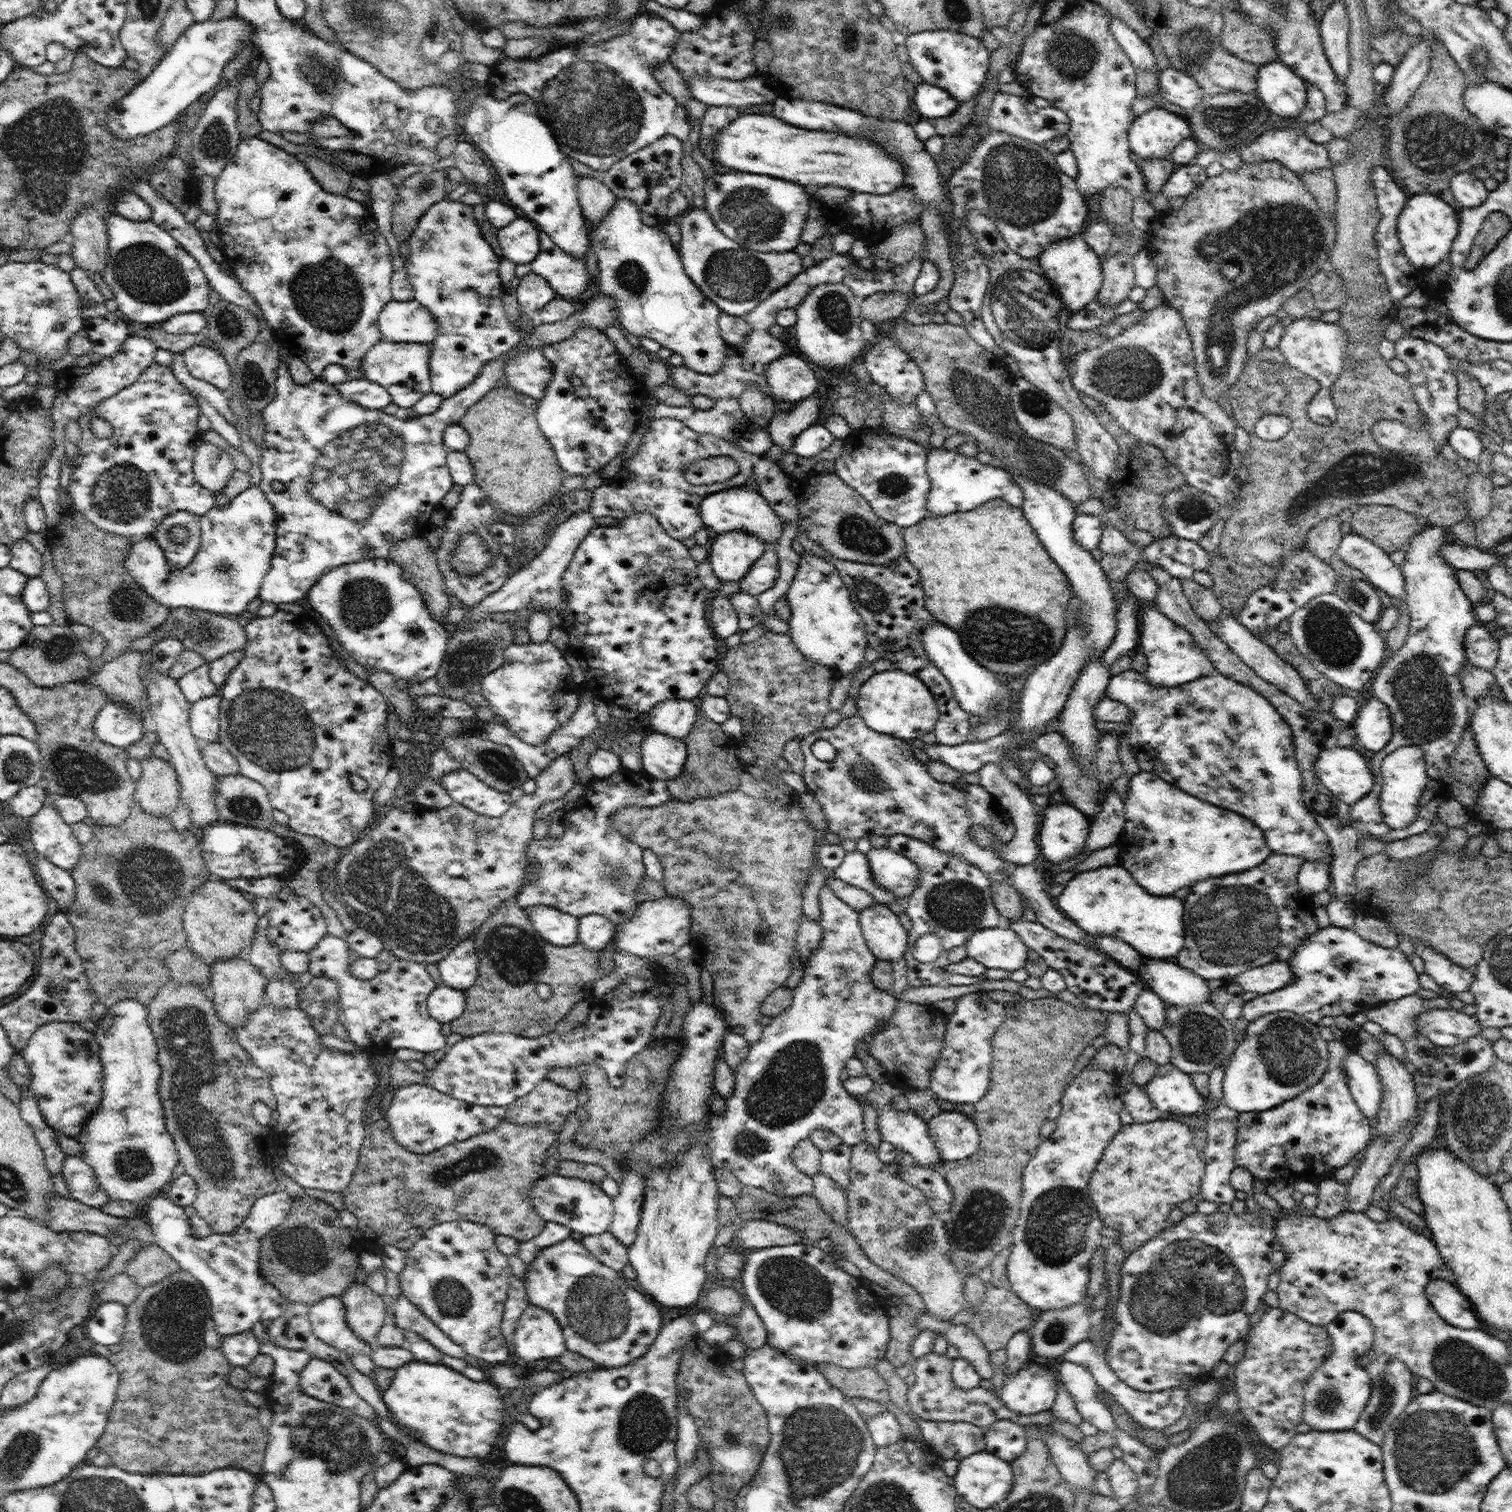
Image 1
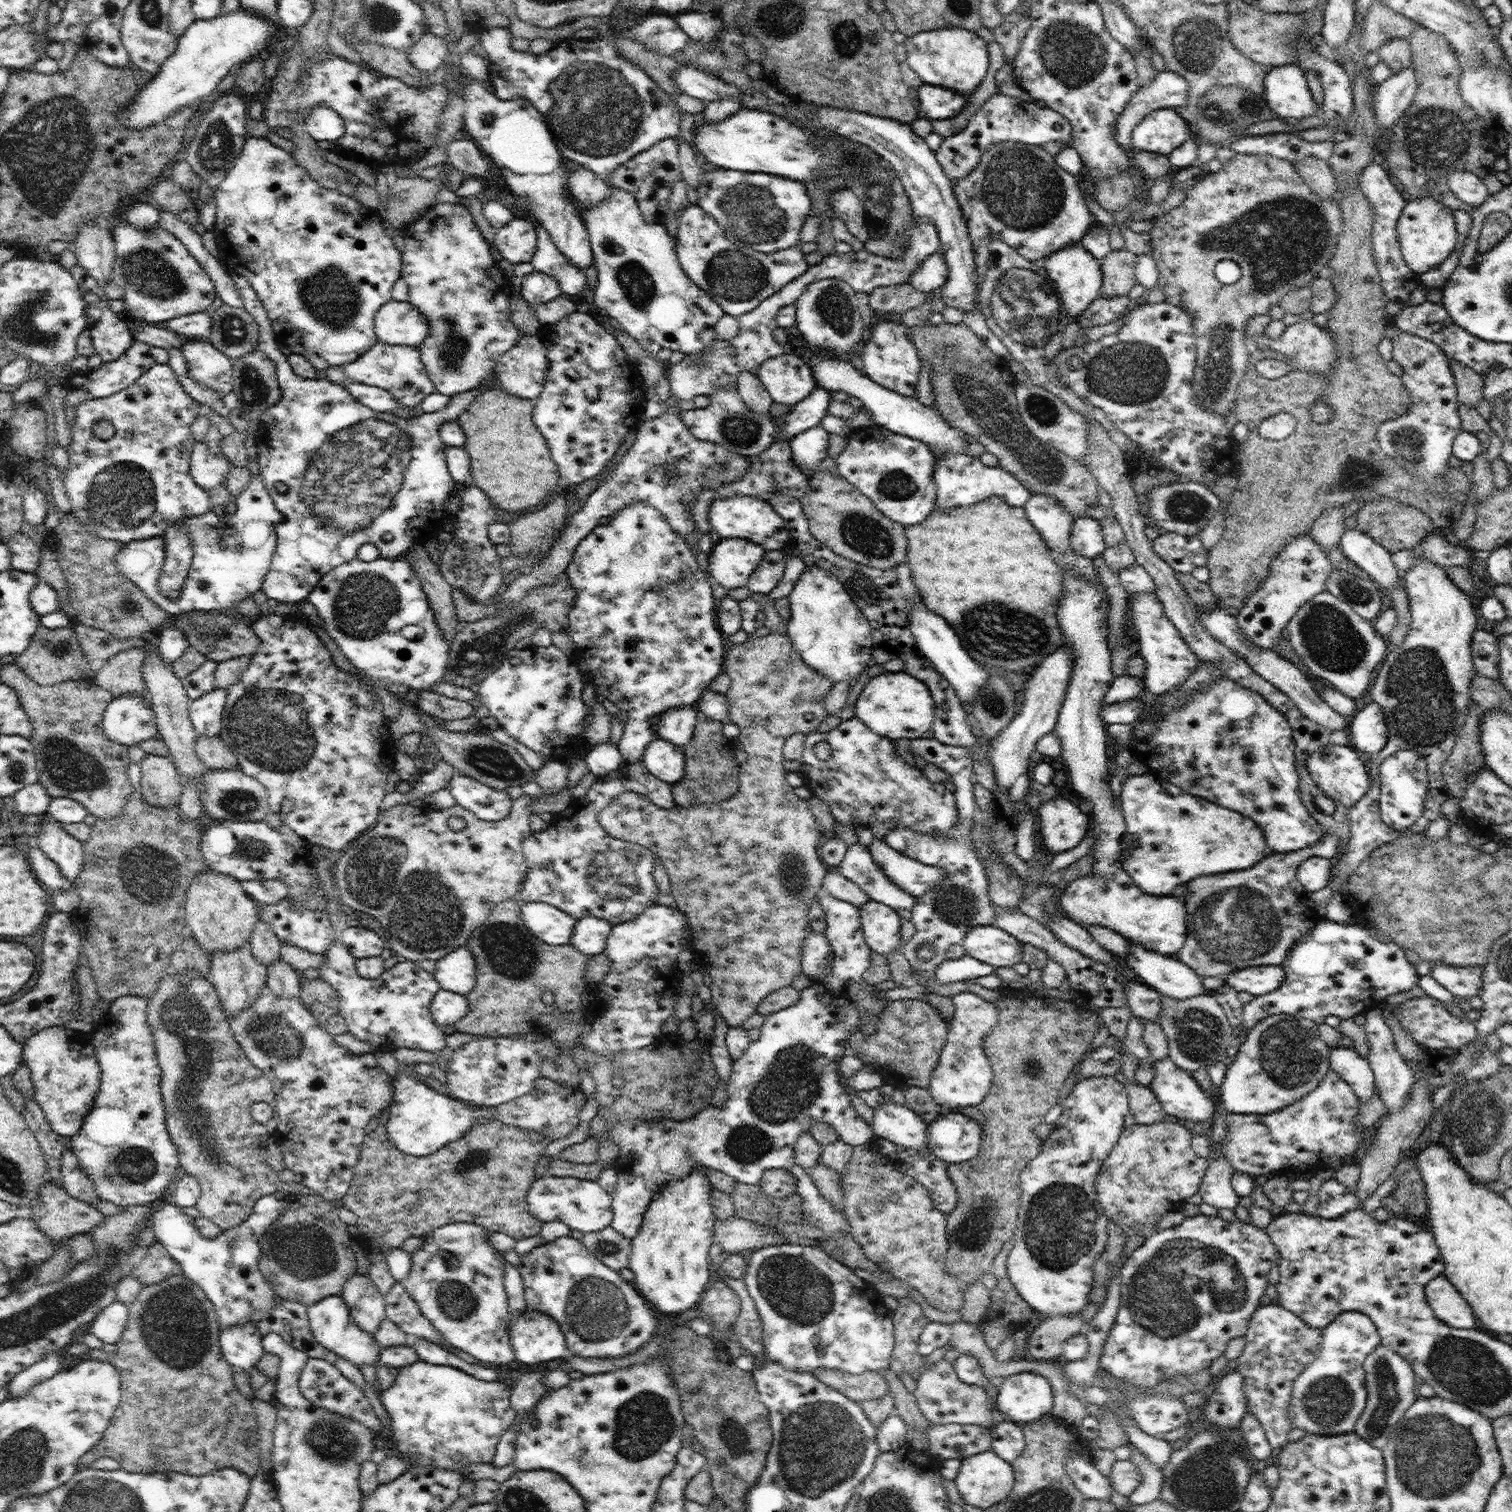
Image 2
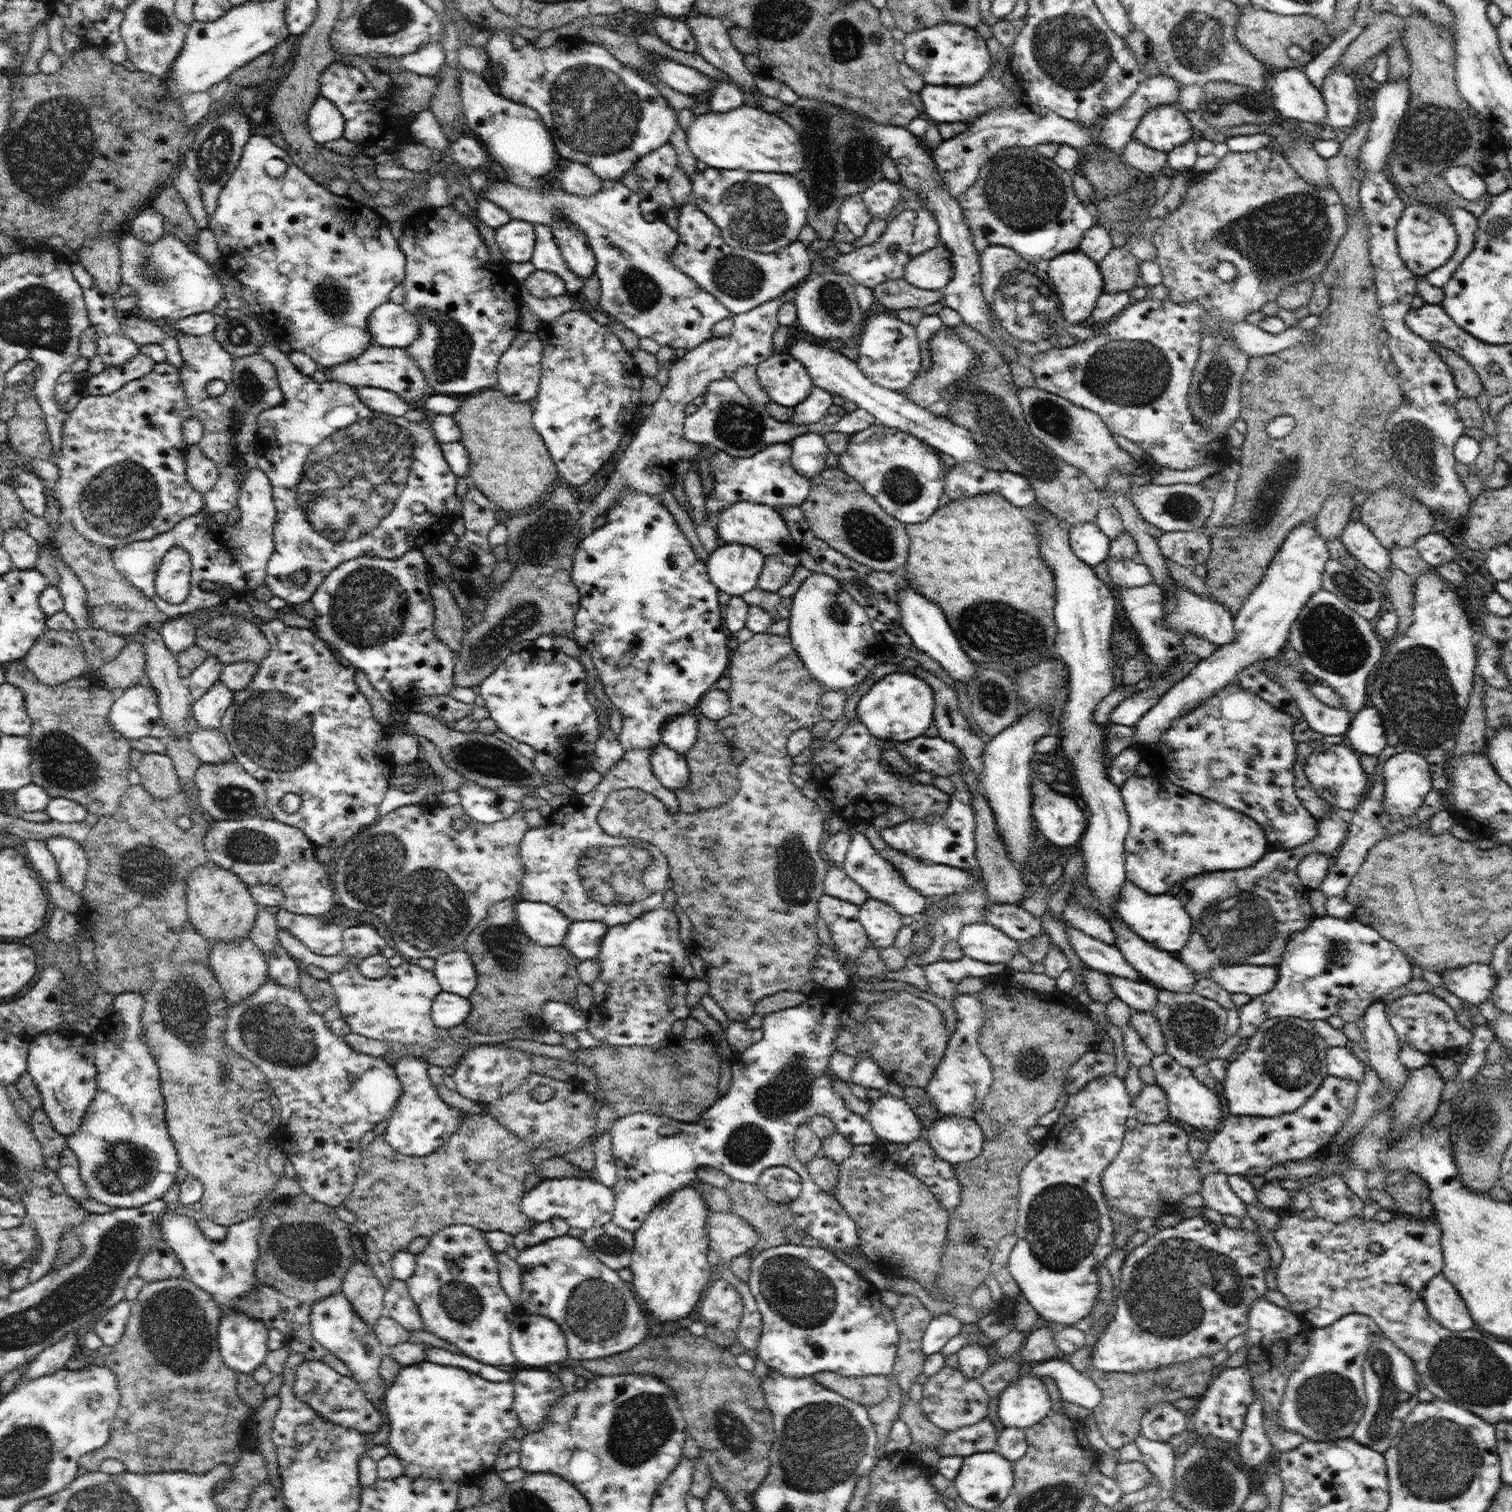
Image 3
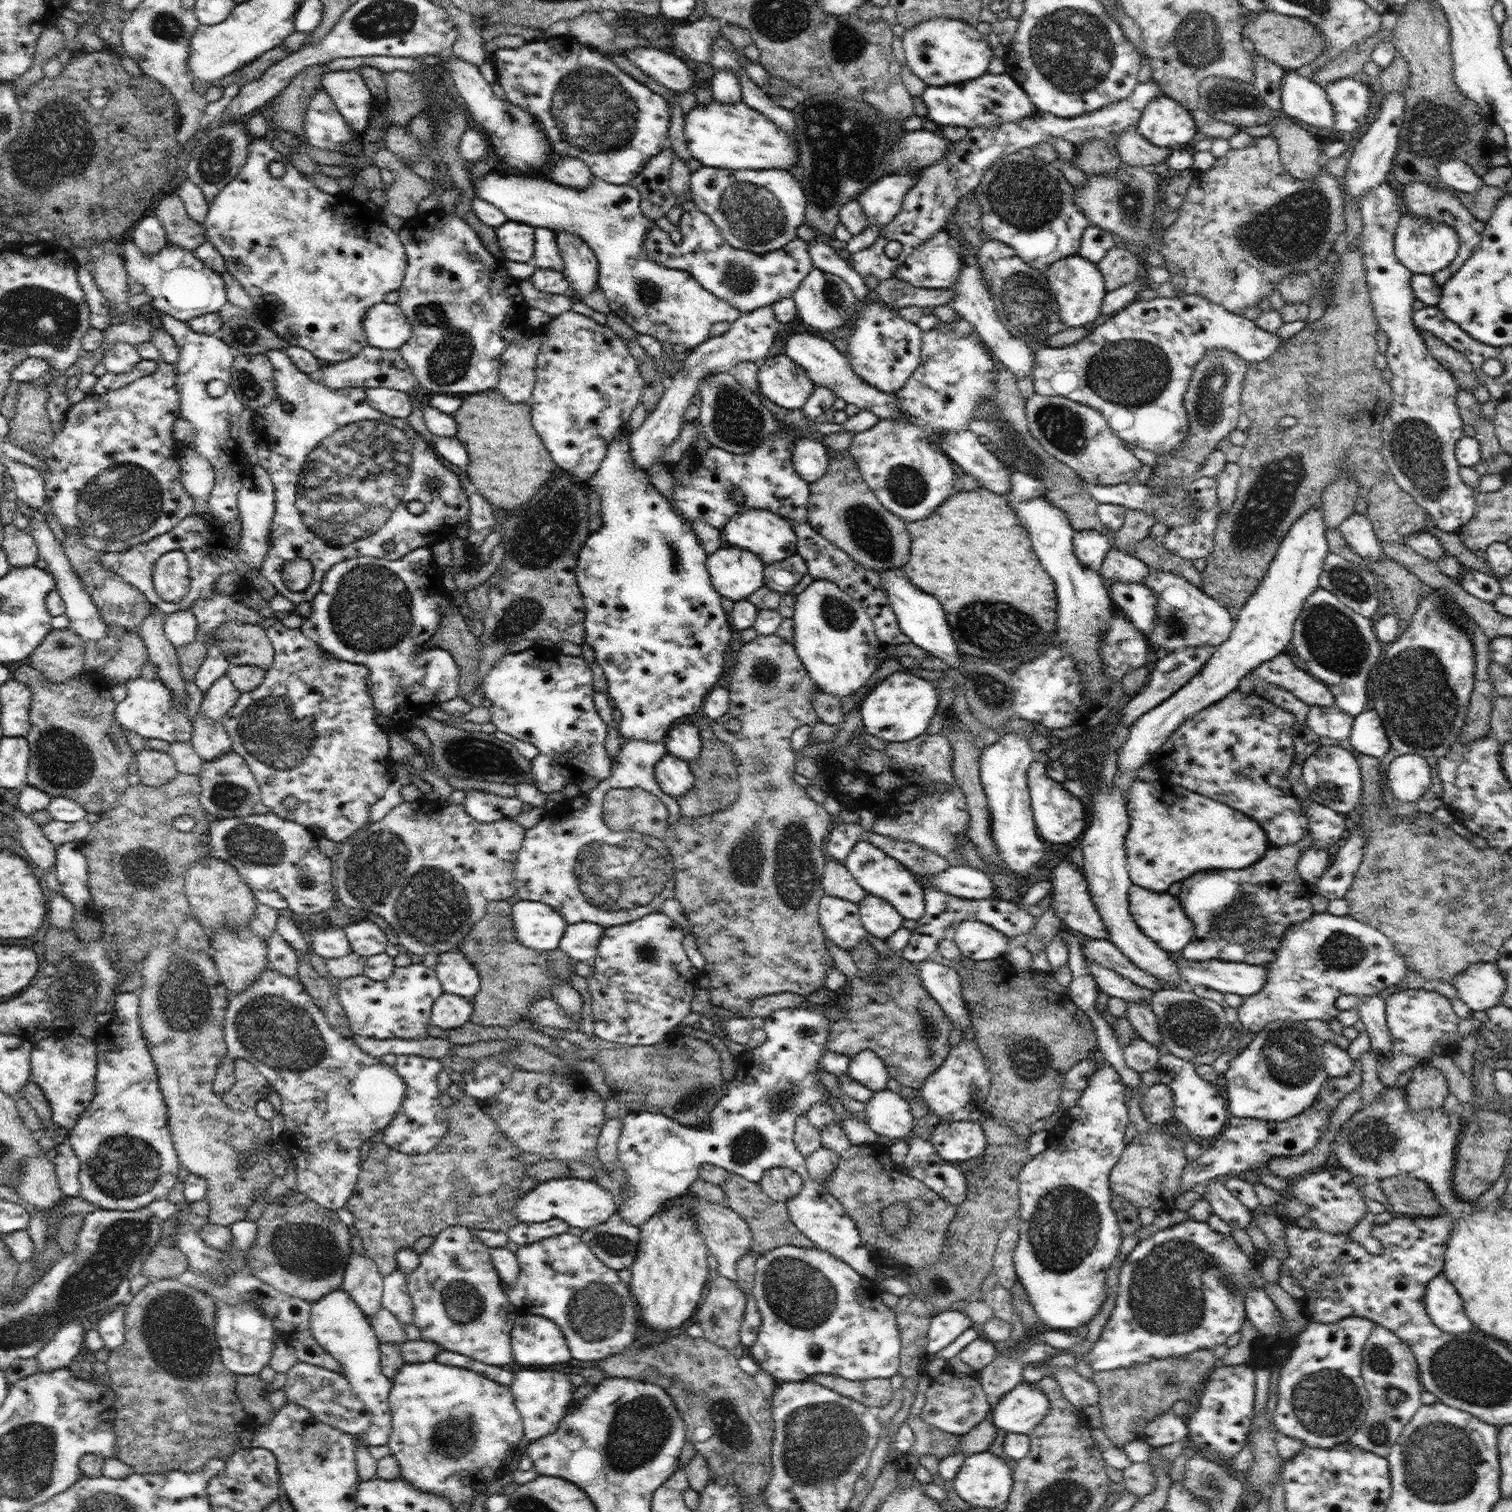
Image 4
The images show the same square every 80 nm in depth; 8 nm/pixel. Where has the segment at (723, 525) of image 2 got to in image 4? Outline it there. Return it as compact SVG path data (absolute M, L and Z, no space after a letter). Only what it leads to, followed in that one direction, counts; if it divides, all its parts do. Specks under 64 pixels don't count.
M749 508L739 512L724 525L722 534L725 545L749 550L758 555L763 564L786 560L797 552L797 536L792 522L763 508Z

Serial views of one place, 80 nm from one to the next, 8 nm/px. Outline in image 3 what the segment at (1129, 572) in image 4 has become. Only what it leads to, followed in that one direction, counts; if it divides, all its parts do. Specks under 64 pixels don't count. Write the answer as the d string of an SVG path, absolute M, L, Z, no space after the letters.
M1137 558L1107 559L1108 574L1116 588L1132 588L1153 582L1150 569Z

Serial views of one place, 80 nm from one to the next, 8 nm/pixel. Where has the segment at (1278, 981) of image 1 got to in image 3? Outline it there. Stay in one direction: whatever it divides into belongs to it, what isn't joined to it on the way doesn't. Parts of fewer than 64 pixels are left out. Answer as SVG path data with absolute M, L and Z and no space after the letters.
M1253 964L1216 965L1203 976L1209 976L1232 994L1243 992L1255 997L1272 990L1273 984L1276 984L1277 967Z

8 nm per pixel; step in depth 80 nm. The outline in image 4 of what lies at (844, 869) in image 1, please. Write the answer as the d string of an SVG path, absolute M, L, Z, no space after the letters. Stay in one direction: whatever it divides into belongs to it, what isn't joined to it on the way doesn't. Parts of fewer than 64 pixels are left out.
M859 840L842 863L868 895L887 900L905 919L916 921L925 913L925 890L917 876L871 842Z

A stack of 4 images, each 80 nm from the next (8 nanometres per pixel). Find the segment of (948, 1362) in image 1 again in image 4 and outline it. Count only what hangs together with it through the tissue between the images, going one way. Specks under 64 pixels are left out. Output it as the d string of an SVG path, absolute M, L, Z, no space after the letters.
M955 1370L931 1378L930 1386L925 1393L925 1400L921 1417L928 1424L957 1435L968 1434L992 1411L978 1377L968 1374L962 1375Z

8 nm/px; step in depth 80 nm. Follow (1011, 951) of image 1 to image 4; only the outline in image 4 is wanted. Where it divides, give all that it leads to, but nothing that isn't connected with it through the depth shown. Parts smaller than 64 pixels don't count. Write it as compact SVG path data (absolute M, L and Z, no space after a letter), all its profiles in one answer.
M963 920L959 925L955 926L951 937L958 945L961 956L971 958L973 961L1003 958L1010 950L1008 937L1003 932L998 932L992 926L979 920Z

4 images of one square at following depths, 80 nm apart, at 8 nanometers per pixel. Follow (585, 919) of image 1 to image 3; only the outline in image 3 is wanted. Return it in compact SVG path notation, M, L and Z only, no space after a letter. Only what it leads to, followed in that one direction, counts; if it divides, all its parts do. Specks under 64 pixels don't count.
M600 920L571 921L563 945L581 961L597 958L608 927Z

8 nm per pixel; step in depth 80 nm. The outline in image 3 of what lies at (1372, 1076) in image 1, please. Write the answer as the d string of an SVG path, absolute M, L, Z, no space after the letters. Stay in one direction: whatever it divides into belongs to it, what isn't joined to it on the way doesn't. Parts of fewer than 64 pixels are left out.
M1347 1046L1327 1048L1327 1074L1348 1081L1362 1082L1364 1067Z

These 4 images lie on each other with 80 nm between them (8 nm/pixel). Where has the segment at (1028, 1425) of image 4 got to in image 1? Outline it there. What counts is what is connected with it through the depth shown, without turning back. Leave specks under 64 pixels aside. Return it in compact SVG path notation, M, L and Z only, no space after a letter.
M1031 1364L1004 1377L1001 1401L1012 1412L1024 1416L1052 1410L1057 1399L1056 1377L1041 1364Z

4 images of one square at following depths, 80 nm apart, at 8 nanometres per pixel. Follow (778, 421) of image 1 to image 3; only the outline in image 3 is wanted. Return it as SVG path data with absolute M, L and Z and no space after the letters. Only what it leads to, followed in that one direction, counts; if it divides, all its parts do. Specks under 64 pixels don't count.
M814 387L806 400L794 407L795 414L790 423L800 426L822 423L824 418L829 415L832 396L831 392Z

